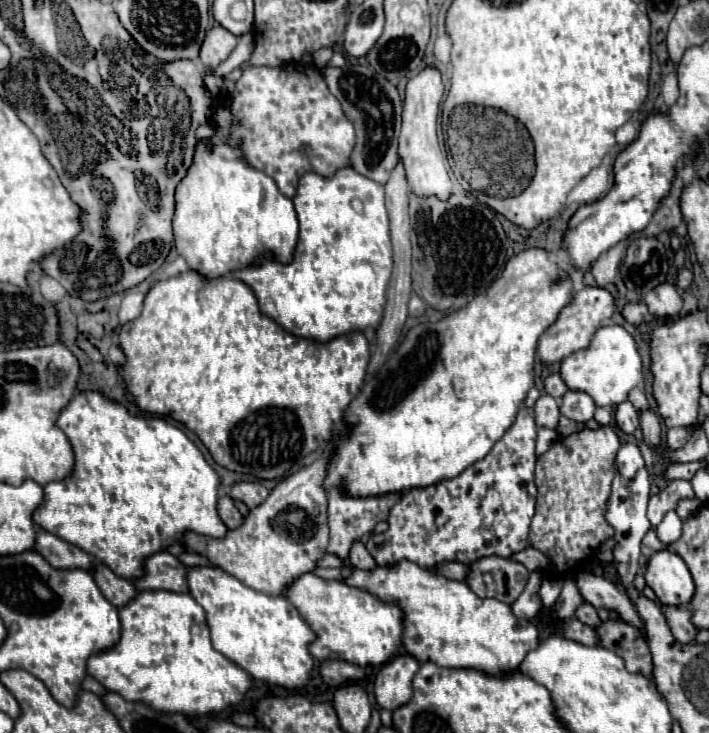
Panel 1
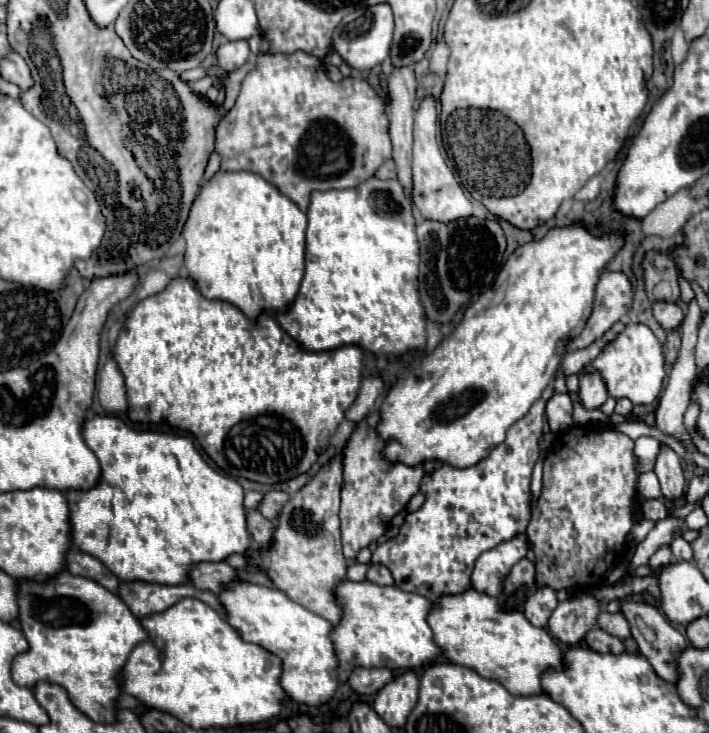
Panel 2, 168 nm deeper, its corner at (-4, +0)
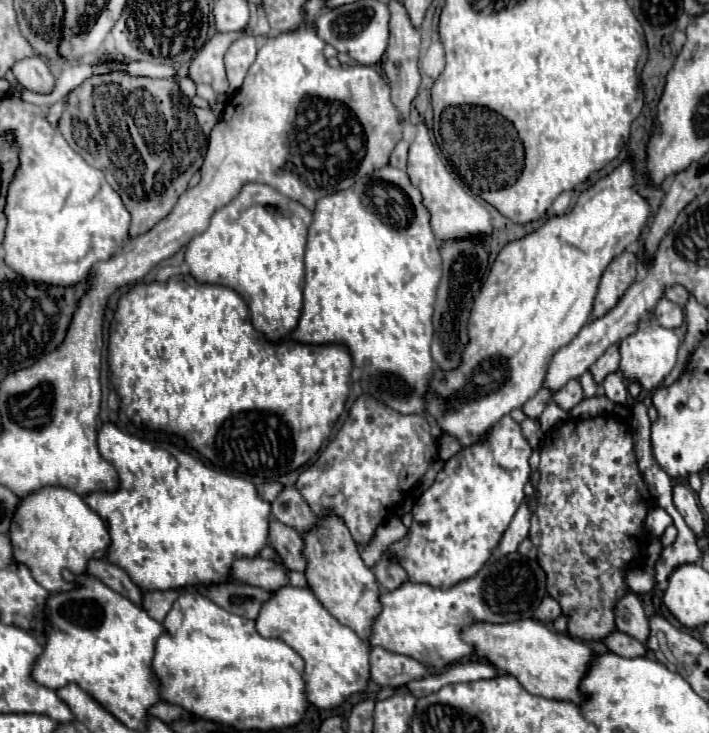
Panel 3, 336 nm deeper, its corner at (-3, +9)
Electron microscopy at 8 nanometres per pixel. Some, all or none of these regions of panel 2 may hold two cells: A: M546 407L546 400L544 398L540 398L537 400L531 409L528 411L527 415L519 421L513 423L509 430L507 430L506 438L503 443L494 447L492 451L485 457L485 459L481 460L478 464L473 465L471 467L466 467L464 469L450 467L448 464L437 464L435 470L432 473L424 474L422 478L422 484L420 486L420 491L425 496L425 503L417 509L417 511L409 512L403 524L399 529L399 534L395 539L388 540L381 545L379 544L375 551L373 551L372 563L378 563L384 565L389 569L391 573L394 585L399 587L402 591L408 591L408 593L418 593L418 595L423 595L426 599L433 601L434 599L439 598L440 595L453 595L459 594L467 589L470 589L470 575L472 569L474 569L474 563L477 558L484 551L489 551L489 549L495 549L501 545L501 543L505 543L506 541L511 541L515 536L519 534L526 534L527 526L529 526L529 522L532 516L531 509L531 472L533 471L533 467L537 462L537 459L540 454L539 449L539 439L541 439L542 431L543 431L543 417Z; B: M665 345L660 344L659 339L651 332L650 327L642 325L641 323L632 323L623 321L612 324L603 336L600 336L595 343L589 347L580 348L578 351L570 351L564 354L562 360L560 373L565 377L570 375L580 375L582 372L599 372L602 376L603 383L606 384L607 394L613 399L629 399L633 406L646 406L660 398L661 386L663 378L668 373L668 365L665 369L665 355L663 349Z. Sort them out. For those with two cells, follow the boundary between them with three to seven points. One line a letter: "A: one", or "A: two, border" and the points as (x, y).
A: one
B: two, border (624, 323), (617, 336), (605, 345), (585, 370)

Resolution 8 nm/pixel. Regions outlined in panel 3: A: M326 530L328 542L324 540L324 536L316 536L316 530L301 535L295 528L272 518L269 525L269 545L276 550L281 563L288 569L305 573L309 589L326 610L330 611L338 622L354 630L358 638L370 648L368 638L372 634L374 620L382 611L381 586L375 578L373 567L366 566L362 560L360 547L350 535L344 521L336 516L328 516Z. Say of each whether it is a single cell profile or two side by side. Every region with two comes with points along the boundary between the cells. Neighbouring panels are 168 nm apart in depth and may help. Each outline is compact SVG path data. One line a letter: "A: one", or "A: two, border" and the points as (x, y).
A: two, border (303, 535), (303, 553), (306, 560), (305, 572)

